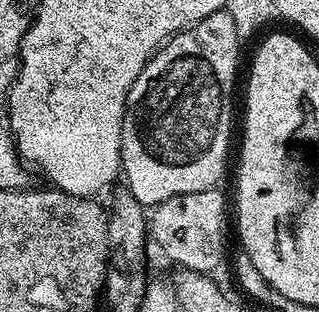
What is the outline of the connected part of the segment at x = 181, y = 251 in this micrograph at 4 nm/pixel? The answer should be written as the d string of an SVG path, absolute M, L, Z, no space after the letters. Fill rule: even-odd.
M218 187L203 190L197 194L181 194L154 205L149 212L149 236L155 244L180 269L188 272L214 273L214 268L227 252L227 200Z

